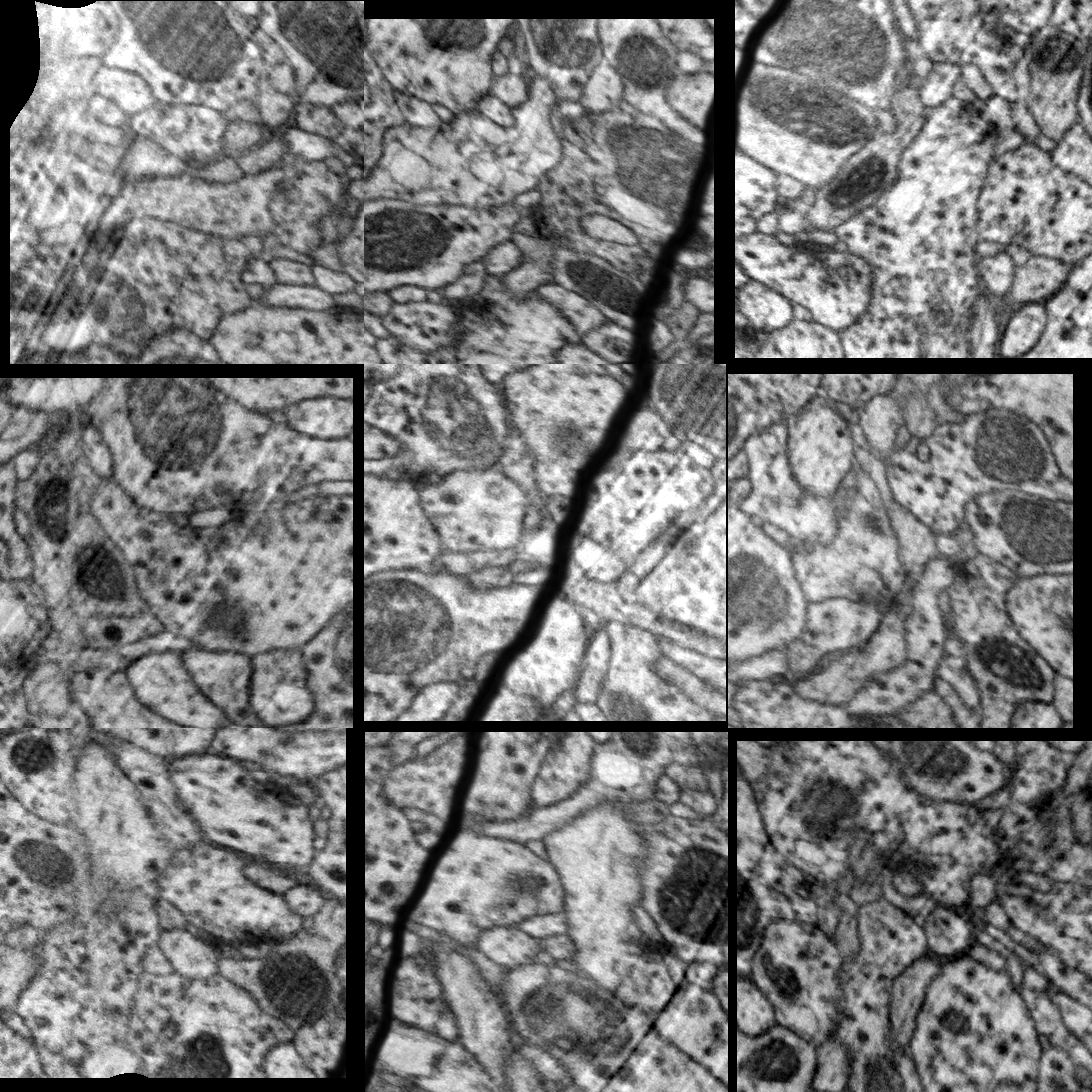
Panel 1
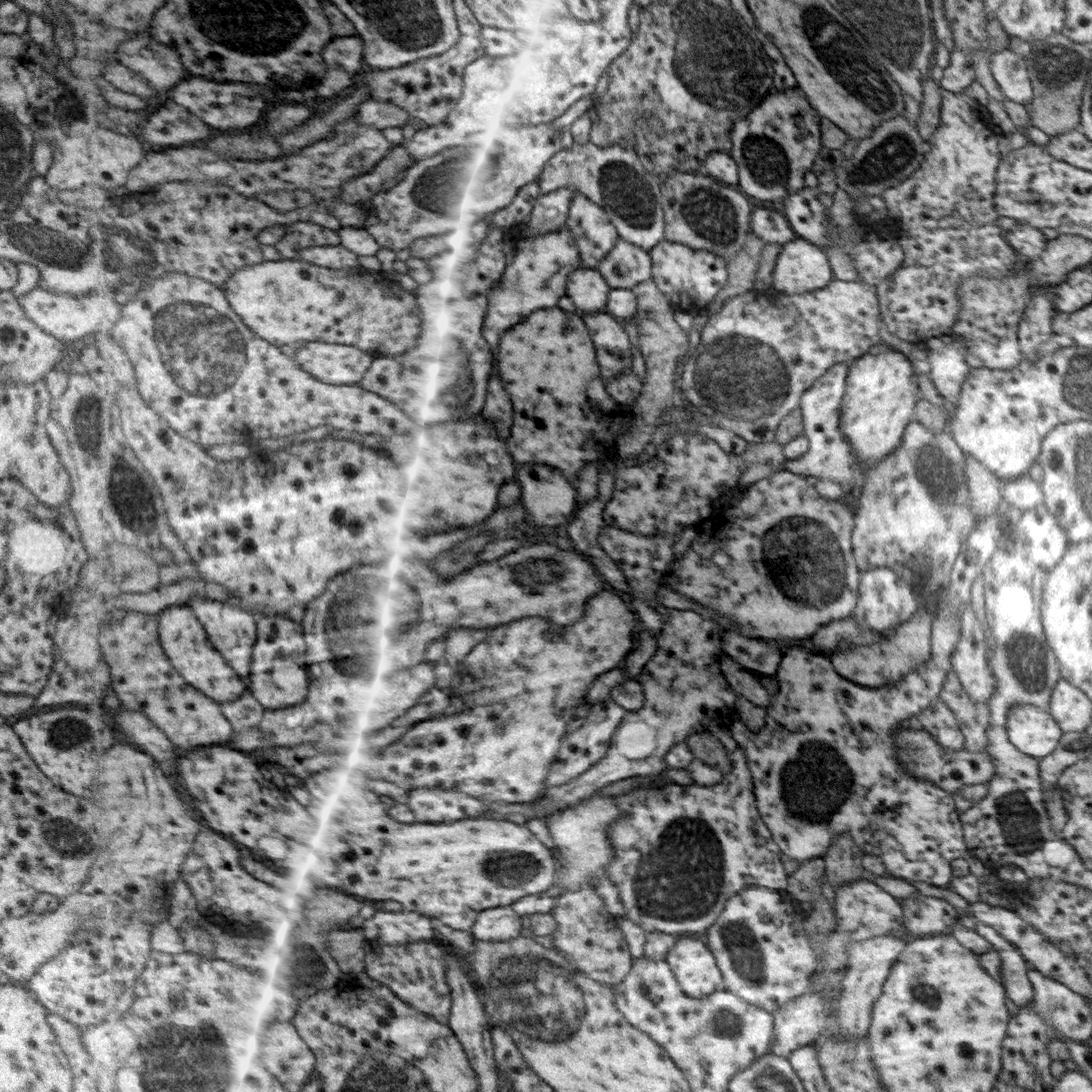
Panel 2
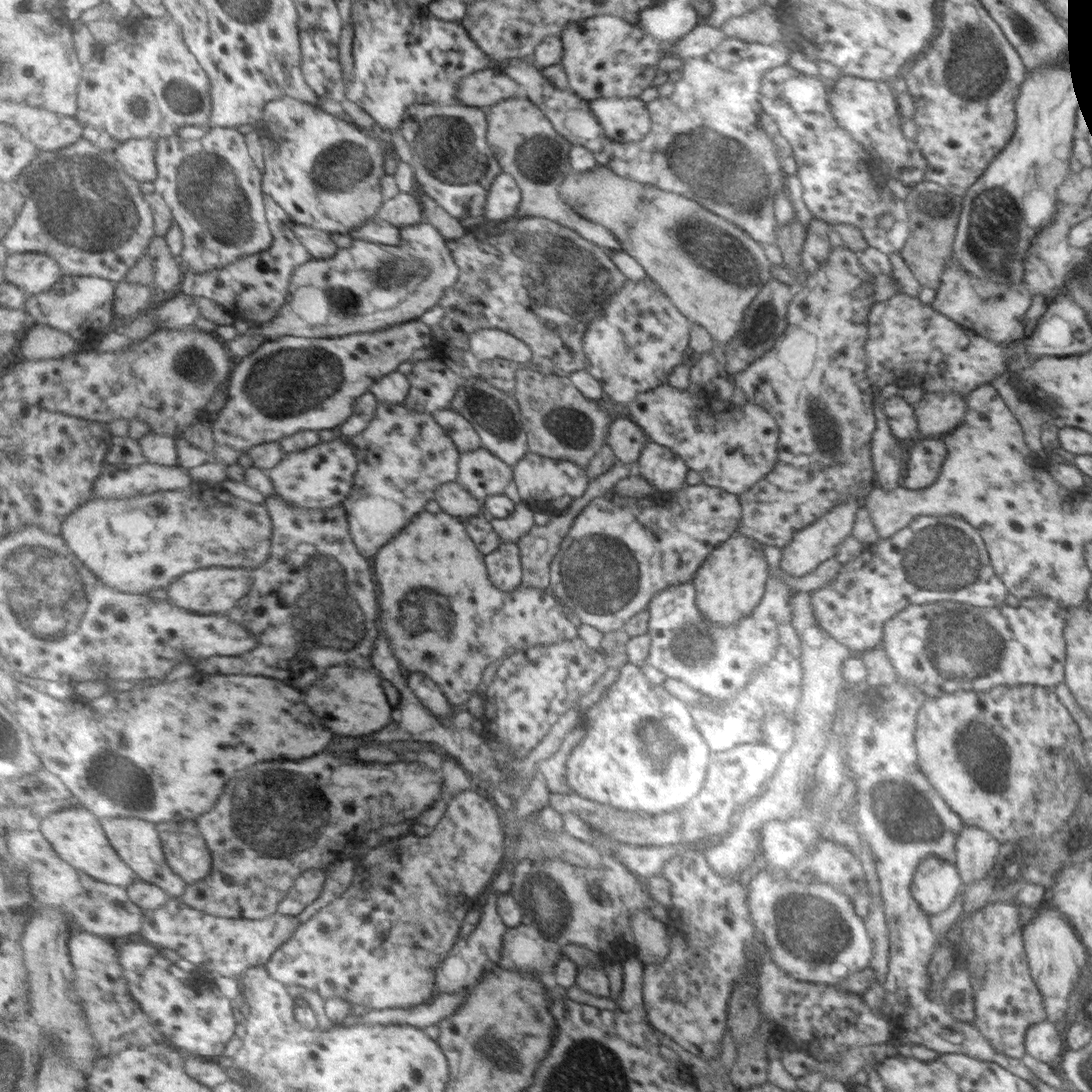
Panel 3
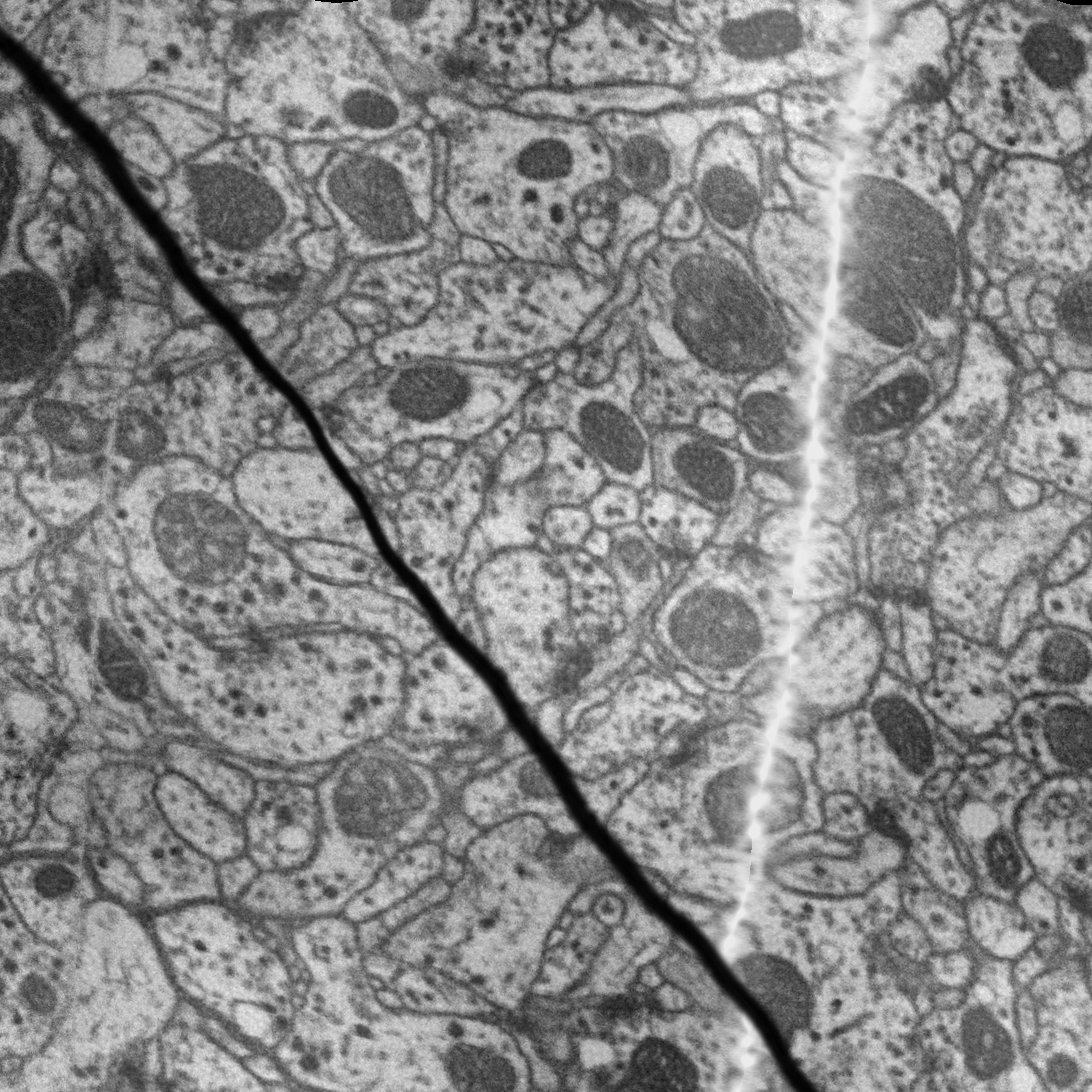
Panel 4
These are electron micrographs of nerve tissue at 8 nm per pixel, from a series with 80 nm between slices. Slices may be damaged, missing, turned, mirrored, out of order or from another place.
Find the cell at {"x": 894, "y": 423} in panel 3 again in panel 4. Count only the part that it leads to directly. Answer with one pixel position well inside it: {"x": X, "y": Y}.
{"x": 1021, "y": 492}

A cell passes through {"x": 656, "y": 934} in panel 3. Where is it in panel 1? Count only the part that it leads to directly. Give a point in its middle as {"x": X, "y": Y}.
{"x": 749, "y": 754}

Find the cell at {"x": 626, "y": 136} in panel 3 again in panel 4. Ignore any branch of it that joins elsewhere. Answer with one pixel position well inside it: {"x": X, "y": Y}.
{"x": 813, "y": 160}

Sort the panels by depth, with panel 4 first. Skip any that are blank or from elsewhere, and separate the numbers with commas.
4, 2, 1, 3

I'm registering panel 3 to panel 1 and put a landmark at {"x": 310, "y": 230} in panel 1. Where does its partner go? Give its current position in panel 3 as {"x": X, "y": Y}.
{"x": 181, "y": 399}

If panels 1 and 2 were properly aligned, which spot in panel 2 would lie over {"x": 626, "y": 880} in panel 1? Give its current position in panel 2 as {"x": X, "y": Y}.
{"x": 611, "y": 855}

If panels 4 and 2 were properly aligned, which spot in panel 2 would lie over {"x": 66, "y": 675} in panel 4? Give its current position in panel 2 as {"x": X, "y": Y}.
{"x": 78, "y": 504}

